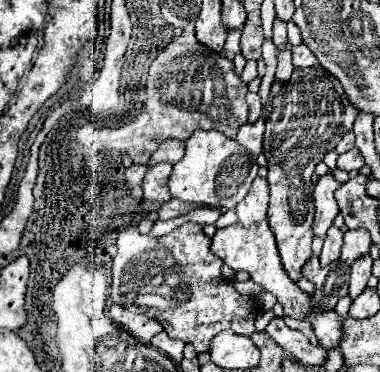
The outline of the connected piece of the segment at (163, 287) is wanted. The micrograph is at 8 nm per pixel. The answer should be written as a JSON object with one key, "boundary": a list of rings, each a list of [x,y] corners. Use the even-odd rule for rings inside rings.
{"boundary":[[[183,224],[177,230],[173,230],[167,236],[161,236],[159,240],[151,236],[139,234],[133,226],[125,228],[117,236],[117,254],[113,258],[113,284],[111,284],[111,298],[115,304],[121,304],[133,312],[141,312],[149,318],[155,318],[163,324],[165,332],[171,338],[179,338],[183,342],[191,342],[197,352],[207,352],[211,346],[211,340],[221,330],[233,330],[241,336],[251,336],[255,332],[255,316],[257,316],[257,304],[251,300],[251,296],[241,296],[231,284],[221,284],[221,260],[209,250],[211,238],[203,232],[199,224]],[[147,280],[157,280],[159,284],[149,286],[151,292],[147,292]]]}

